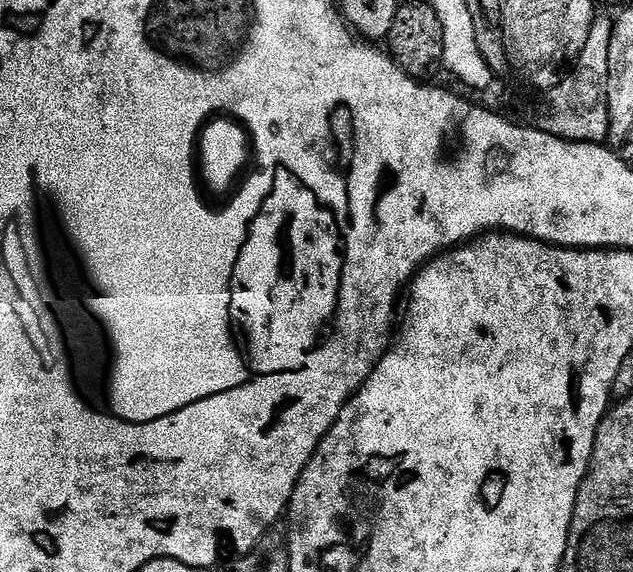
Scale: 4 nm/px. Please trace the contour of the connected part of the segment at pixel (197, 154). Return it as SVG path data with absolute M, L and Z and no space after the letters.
M212 109L212 113L200 117L200 125L192 129L192 142L188 144L188 173L196 175L195 199L204 199L208 209L232 207L261 168L260 145L256 145L256 133L244 117L229 109Z

